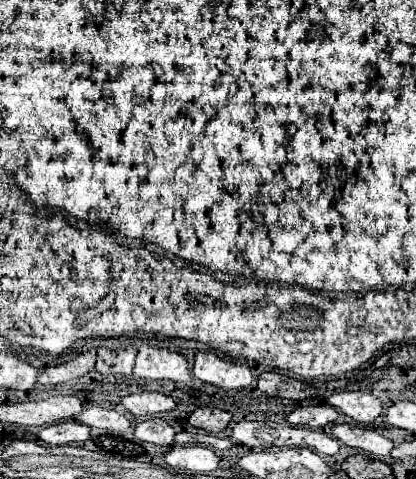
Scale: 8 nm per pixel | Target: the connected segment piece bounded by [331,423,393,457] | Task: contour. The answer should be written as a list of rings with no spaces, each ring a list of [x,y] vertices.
[[[341,423],[341,425],[333,425],[333,435],[335,439],[339,439],[341,443],[345,443],[347,447],[365,451],[373,457],[385,457],[391,453],[393,449],[393,441],[379,435],[373,429],[365,429],[365,427],[355,427],[349,423]]]

